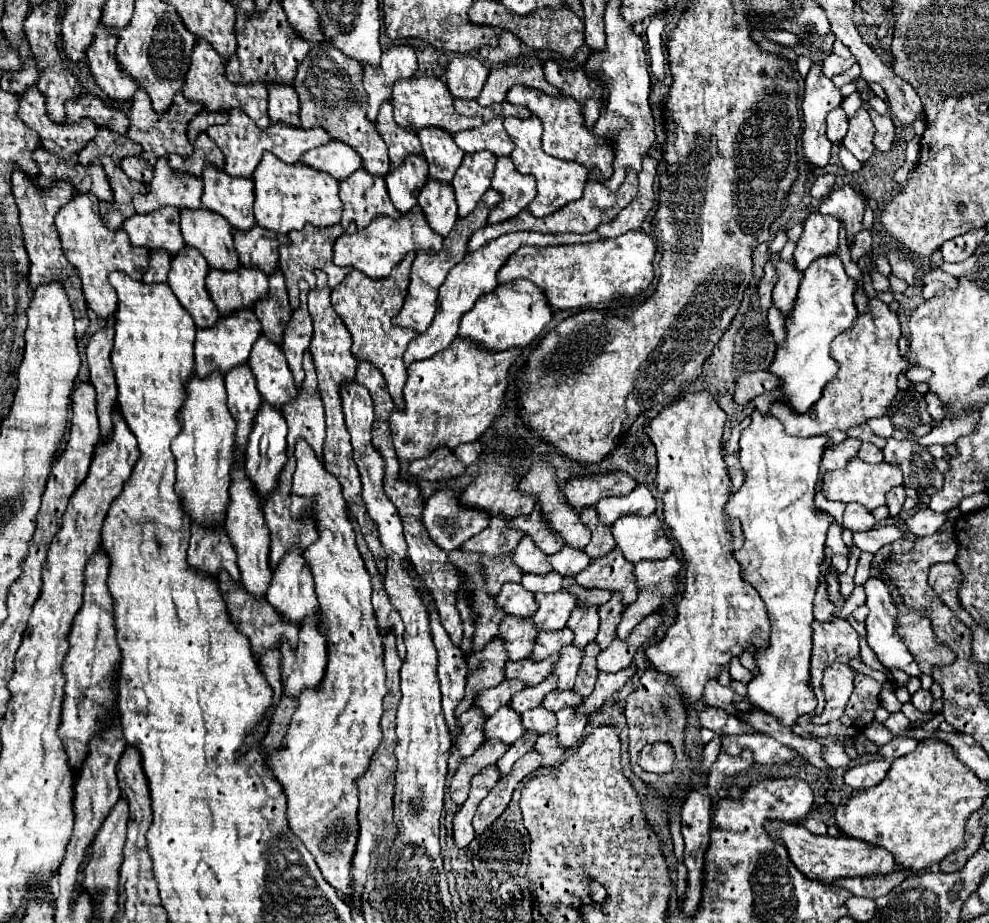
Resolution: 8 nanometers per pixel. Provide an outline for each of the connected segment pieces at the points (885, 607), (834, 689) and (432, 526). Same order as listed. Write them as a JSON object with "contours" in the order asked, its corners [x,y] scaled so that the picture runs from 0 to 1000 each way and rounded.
{"contours":[[[[878,626],[876,633],[874,633],[874,639],[876,639],[876,657],[880,659],[878,663],[878,676],[876,676],[876,683],[878,683],[878,700],[886,706],[888,715],[896,722],[896,724],[910,724],[914,726],[918,732],[929,732],[930,725],[927,717],[924,715],[924,712],[918,702],[914,700],[914,696],[908,691],[906,687],[906,659],[902,654],[902,648],[900,648],[900,641],[896,637],[896,633],[890,628],[890,626]]],[[[844,717],[833,726],[833,752],[835,752],[835,767],[831,774],[821,778],[825,784],[837,784],[853,774],[857,756],[861,752],[863,728],[855,719]]],[[[449,529],[431,544],[427,566],[441,592],[449,598],[457,598],[493,570],[493,557],[467,550],[461,533]]]]}

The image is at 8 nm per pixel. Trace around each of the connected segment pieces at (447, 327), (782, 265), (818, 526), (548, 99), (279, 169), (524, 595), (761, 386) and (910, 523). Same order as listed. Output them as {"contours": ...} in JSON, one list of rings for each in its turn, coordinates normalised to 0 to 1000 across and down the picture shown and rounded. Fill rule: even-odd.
{"contours":[[[[518,251],[518,254],[510,254],[506,258],[502,258],[499,262],[493,262],[489,269],[475,273],[469,277],[469,282],[451,299],[449,308],[445,310],[445,321],[443,321],[443,336],[441,342],[435,351],[435,355],[429,362],[423,362],[421,368],[417,373],[413,373],[413,379],[408,381],[408,394],[411,399],[421,392],[421,390],[429,390],[429,388],[437,388],[439,384],[451,379],[457,368],[463,364],[463,351],[465,345],[477,336],[477,332],[481,329],[481,325],[485,321],[489,321],[491,316],[497,316],[504,306],[502,306],[502,295],[506,293],[506,288],[512,284],[512,280],[524,271],[530,264],[538,264],[538,267],[558,267],[558,264],[582,264],[582,262],[601,262],[607,260],[607,256],[603,251],[597,254],[546,254],[546,251]]],[[[779,275],[779,282],[785,284],[787,299],[789,299],[783,310],[781,329],[789,336],[793,345],[797,345],[797,336],[805,329],[805,319],[807,319],[807,308],[811,303],[811,297],[803,288],[795,286],[787,275]]],[[[760,449],[758,462],[750,468],[748,475],[748,501],[754,511],[752,524],[744,535],[738,537],[736,546],[732,548],[734,559],[748,566],[752,587],[748,594],[742,596],[742,605],[750,613],[752,626],[764,637],[768,648],[775,654],[777,670],[781,676],[779,696],[772,704],[762,704],[764,724],[760,728],[760,737],[756,739],[756,752],[752,758],[744,761],[744,769],[754,774],[754,769],[768,767],[775,774],[781,774],[793,789],[803,789],[805,780],[813,774],[819,774],[825,765],[825,752],[819,743],[819,711],[821,711],[821,659],[825,637],[831,624],[831,609],[833,609],[833,587],[843,559],[829,553],[823,546],[825,522],[827,522],[827,503],[837,481],[837,472],[819,472],[819,475],[805,475],[793,468],[789,455],[766,449]]],[[[520,93],[514,104],[514,111],[518,113],[530,113],[534,115],[534,119],[538,124],[542,124],[548,134],[550,134],[550,147],[548,147],[548,160],[552,163],[552,167],[558,167],[562,171],[572,171],[572,173],[582,173],[586,178],[590,178],[595,184],[605,182],[609,186],[611,193],[617,193],[621,186],[621,156],[619,150],[615,147],[605,147],[601,145],[593,132],[590,132],[590,121],[586,111],[582,111],[582,106],[578,104],[562,104],[558,106],[556,102],[550,102],[548,98],[536,98],[532,93]]],[[[267,165],[263,178],[257,184],[257,210],[259,243],[283,254],[303,249],[309,241],[322,247],[330,247],[342,243],[346,234],[346,219],[342,212],[340,193],[324,184],[315,184],[315,180],[307,180],[303,176],[291,180],[289,176],[283,176],[283,171],[271,165]]],[[[510,633],[506,644],[502,646],[502,657],[522,670],[536,670],[544,659],[540,644],[530,639],[526,633]]],[[[766,401],[766,403],[758,403],[746,410],[744,414],[744,423],[742,423],[742,433],[746,438],[756,438],[760,436],[760,431],[764,431],[766,427],[781,423],[789,416],[789,412],[779,403],[779,401]]],[[[932,550],[930,555],[922,557],[918,563],[916,563],[916,570],[918,574],[922,574],[926,581],[938,581],[938,579],[944,579],[944,576],[950,576],[950,572],[959,566],[959,559],[957,557],[946,557],[942,555],[940,550]]]]}

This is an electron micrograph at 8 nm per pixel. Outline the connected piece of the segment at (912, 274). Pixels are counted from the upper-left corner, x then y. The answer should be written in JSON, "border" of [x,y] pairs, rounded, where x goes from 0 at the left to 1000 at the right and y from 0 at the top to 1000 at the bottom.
{"border":[[[898,273],[898,282],[902,288],[902,297],[910,303],[914,303],[918,310],[926,308],[926,288],[914,277],[914,273]]]}

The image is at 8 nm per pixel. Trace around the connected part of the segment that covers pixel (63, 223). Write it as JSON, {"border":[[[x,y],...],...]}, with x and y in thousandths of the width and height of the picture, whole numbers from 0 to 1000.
{"border":[[[75,210],[73,217],[59,228],[57,247],[69,284],[79,290],[89,332],[99,342],[111,345],[117,338],[119,323],[117,314],[109,306],[109,297],[115,293],[125,293],[129,299],[144,303],[150,290],[150,271],[146,271],[146,267],[133,267],[133,262],[129,262],[129,254],[125,254],[125,247],[107,247],[99,232],[99,215],[93,215],[93,210]]]}

